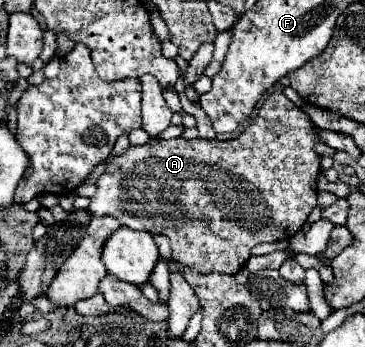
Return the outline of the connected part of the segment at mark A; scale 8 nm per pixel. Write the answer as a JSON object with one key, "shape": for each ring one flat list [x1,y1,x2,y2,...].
{"shape":[[274,92,268,94,268,98,264,100,264,106,258,108,252,124,234,140,204,140,204,138,194,138,194,140,184,140,184,138,172,138,172,140,158,140,152,138,148,140,144,146,136,146,136,148,128,148,122,156,114,158,108,166,108,170,96,180,96,194,92,196,92,202,88,206,88,210,94,216,104,216,110,214,114,218,118,218,122,222,122,226,134,228,134,230,146,230,150,234,164,234,168,236,170,244,172,244,172,258,184,262,188,268,198,270,200,274,210,274,210,272,222,272,222,274,236,274,244,268,244,264,250,258,250,252,254,246,262,244,262,242,274,242,274,240,290,240,290,236,294,236,296,232,300,232,300,228,306,224,308,214,314,210,316,206,316,180,320,174,320,158,322,154,318,154,314,148,320,142,318,136,318,126,306,116,306,112,302,108,298,108,294,102,290,102,282,92]]}

